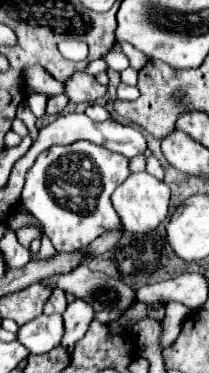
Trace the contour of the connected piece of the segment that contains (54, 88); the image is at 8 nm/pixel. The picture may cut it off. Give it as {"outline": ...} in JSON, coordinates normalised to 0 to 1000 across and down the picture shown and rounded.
{"outline":[[[187,174],[120,190],[120,223],[167,249],[187,249],[225,265],[263,260],[263,255],[311,255],[311,233],[292,223],[273,223],[254,206],[234,206],[234,196],[215,196],[215,185],[187,185]]]}

